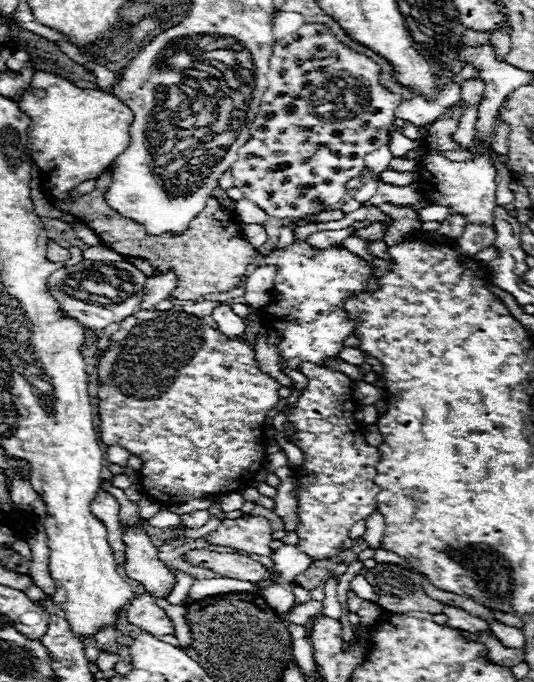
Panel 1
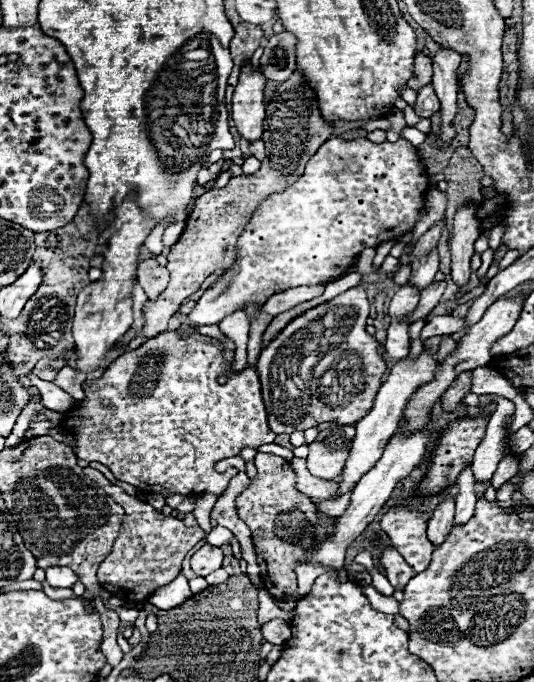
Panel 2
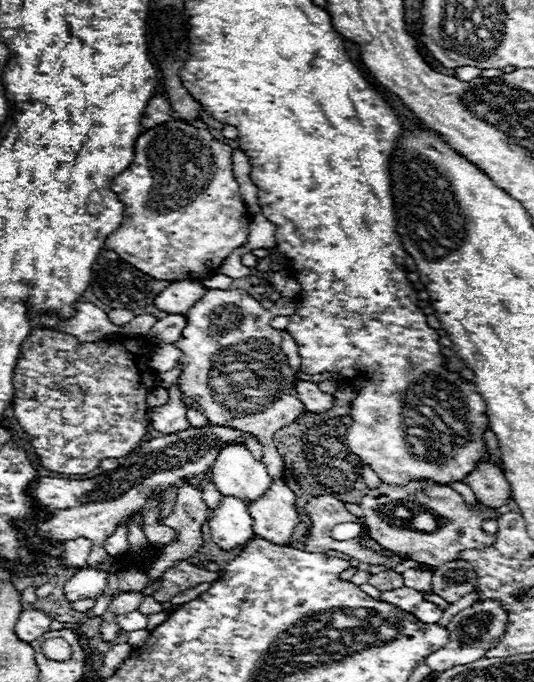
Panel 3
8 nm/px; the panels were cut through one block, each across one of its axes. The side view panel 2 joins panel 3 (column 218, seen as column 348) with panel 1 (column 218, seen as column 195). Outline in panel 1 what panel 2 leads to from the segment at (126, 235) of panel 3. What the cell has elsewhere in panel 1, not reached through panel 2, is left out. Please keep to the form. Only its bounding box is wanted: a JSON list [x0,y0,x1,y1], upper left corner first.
[212,304,246,340]

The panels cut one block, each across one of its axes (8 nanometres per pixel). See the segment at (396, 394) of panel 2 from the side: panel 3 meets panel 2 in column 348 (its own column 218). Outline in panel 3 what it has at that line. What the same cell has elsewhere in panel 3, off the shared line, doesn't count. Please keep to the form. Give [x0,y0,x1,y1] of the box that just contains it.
[212,442,270,502]

